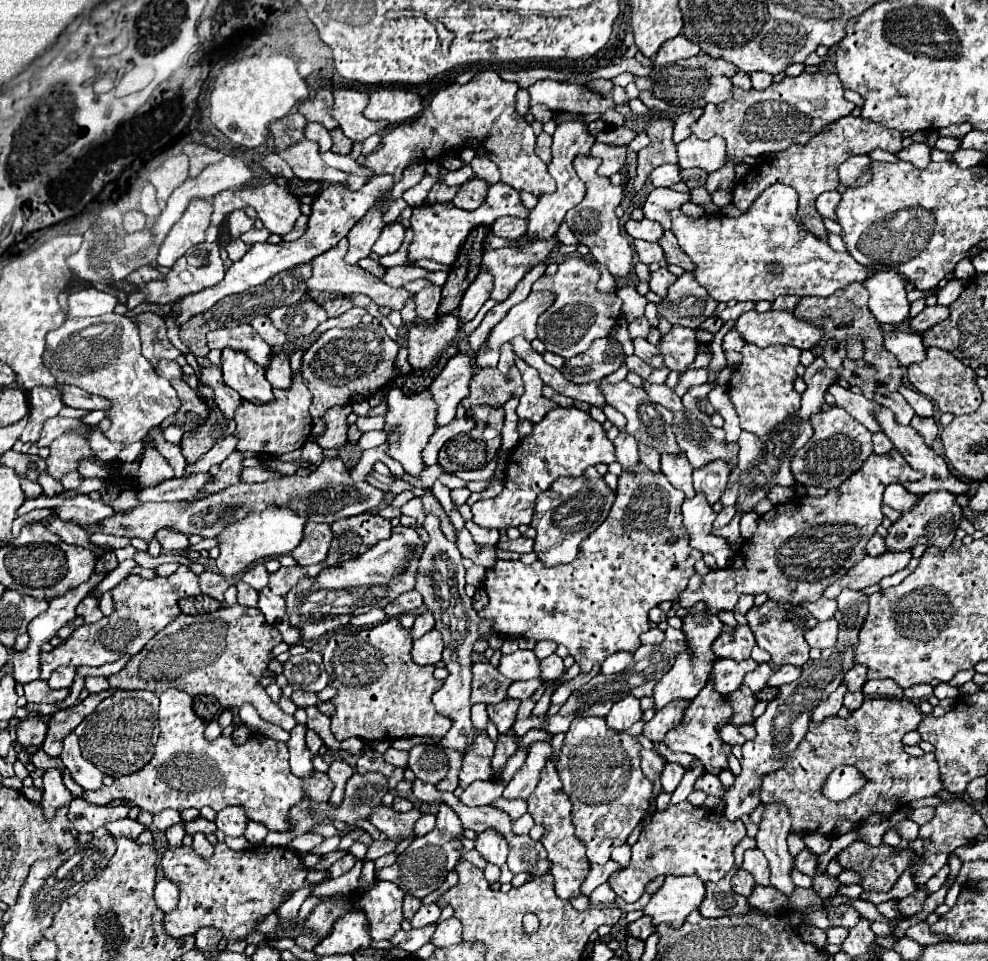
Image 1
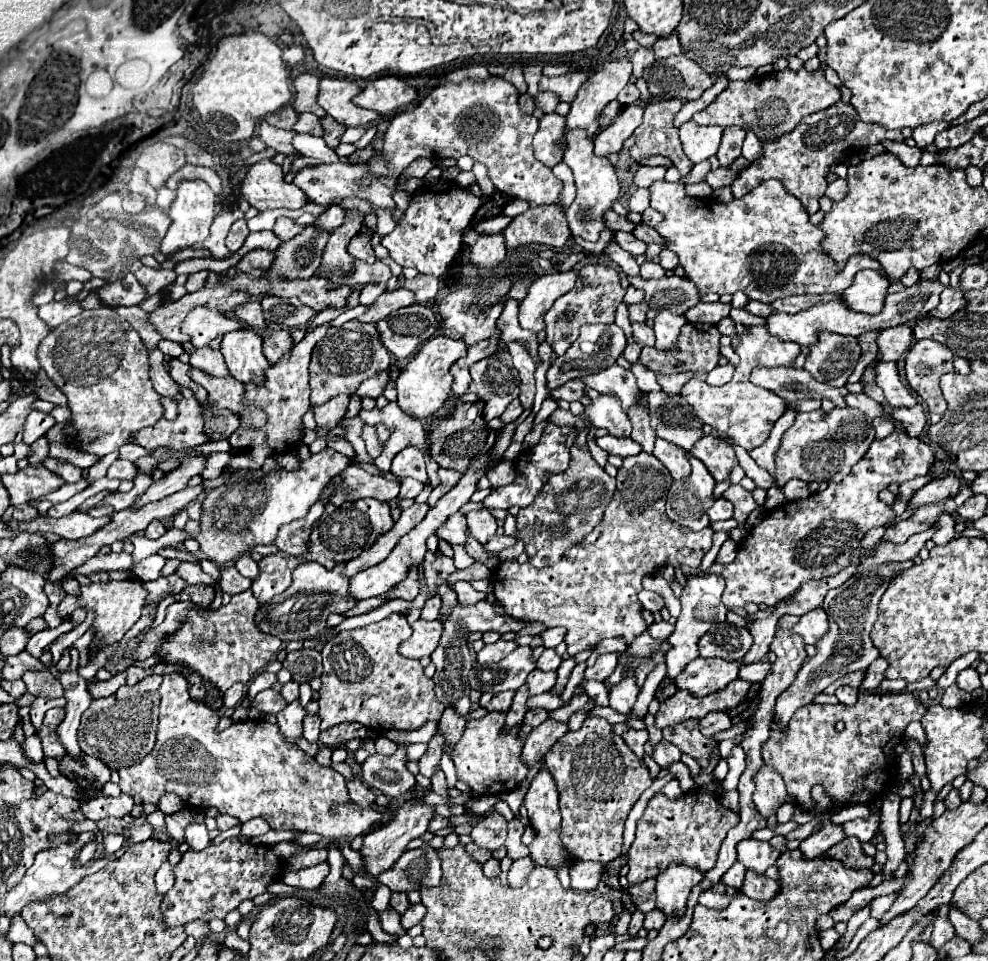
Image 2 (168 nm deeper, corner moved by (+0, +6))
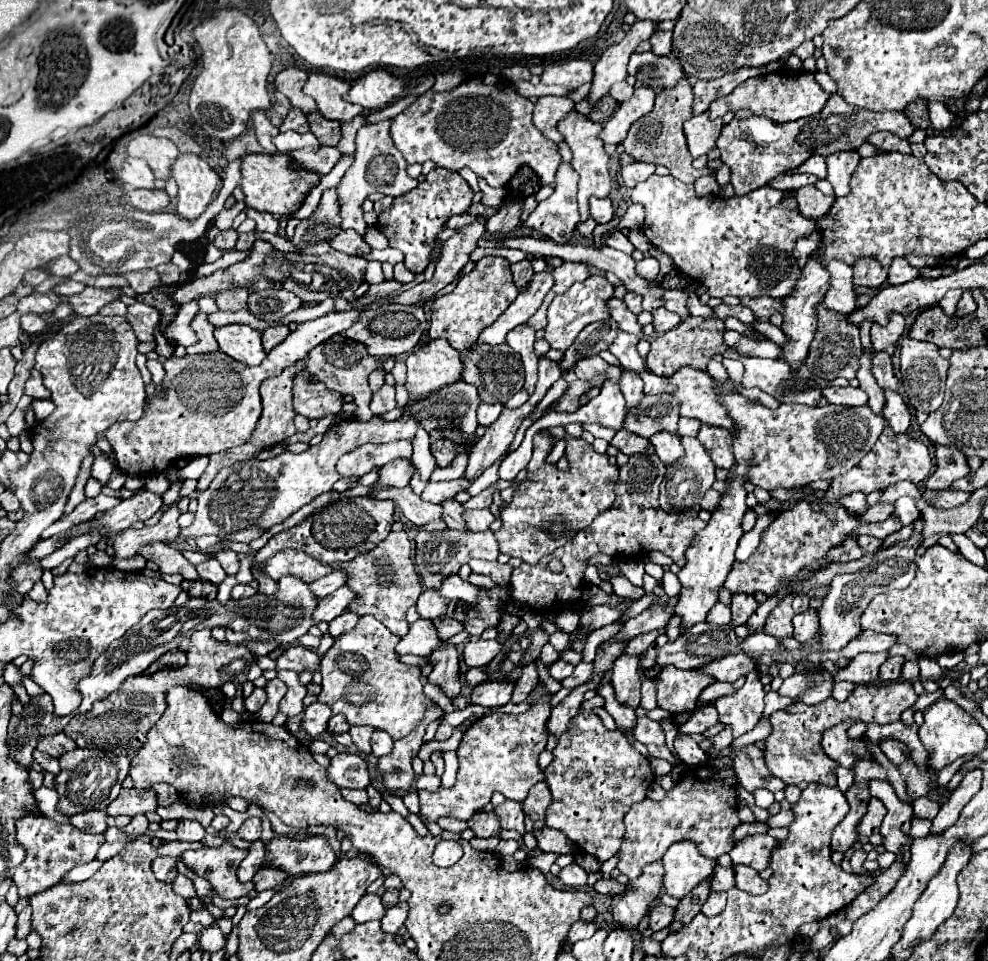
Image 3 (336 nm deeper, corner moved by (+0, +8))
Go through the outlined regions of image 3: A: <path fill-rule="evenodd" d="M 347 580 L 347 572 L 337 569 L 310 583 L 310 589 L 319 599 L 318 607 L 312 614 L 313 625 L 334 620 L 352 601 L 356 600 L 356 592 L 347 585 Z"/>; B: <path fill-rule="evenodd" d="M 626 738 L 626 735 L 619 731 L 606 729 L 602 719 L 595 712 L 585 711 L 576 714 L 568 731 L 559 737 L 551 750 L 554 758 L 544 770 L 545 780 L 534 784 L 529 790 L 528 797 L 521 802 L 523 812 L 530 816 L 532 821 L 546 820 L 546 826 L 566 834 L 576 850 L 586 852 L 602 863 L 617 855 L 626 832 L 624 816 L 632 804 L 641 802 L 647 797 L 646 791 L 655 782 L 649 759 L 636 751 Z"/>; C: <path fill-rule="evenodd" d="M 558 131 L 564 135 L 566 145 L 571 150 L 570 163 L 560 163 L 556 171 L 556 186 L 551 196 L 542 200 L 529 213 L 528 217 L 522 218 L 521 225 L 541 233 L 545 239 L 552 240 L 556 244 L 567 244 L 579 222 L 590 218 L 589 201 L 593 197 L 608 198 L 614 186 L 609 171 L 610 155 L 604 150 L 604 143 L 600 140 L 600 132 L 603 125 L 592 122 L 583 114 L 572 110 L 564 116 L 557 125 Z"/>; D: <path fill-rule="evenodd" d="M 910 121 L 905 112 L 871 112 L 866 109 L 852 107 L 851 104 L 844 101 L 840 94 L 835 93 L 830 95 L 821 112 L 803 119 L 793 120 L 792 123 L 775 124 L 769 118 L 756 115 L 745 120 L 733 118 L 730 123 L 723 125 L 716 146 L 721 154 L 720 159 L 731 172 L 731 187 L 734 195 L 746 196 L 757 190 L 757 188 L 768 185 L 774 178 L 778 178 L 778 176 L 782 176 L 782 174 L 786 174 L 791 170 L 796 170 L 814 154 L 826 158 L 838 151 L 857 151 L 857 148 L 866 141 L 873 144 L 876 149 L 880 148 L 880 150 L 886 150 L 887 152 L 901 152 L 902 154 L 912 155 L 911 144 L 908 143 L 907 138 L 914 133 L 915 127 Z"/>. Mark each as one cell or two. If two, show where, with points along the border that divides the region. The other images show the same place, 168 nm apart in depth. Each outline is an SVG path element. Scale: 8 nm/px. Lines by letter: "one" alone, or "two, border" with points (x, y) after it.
A: two, border (346, 584), (340, 585), (319, 599)
B: two, border (545, 780), (551, 796), (551, 804), (546, 810), (546, 819)
C: two, border (570, 163), (577, 177), (576, 211), (581, 221)
D: two, border (906, 139), (889, 131), (881, 130), (872, 133), (867, 138), (868, 140)

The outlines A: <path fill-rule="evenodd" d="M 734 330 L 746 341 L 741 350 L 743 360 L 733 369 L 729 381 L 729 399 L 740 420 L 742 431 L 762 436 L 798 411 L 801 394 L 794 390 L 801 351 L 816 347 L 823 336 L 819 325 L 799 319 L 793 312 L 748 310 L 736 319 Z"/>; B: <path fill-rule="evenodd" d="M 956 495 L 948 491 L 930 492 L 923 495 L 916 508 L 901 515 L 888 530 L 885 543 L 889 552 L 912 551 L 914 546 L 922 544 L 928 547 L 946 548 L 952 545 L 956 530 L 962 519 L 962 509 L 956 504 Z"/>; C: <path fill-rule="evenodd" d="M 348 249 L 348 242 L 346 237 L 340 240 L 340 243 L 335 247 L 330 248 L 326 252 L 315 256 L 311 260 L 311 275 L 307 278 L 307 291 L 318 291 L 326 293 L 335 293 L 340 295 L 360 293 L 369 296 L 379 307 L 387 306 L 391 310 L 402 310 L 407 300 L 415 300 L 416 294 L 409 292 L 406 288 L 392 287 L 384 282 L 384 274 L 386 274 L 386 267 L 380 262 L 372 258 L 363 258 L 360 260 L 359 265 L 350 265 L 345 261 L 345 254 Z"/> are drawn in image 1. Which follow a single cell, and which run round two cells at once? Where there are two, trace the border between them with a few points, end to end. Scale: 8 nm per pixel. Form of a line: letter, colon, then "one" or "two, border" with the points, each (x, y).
A: two, border (746, 343), (753, 343), (759, 347), (766, 347), (772, 343), (787, 343), (800, 351)
B: one
C: two, border (359, 266), (370, 272), (380, 279)

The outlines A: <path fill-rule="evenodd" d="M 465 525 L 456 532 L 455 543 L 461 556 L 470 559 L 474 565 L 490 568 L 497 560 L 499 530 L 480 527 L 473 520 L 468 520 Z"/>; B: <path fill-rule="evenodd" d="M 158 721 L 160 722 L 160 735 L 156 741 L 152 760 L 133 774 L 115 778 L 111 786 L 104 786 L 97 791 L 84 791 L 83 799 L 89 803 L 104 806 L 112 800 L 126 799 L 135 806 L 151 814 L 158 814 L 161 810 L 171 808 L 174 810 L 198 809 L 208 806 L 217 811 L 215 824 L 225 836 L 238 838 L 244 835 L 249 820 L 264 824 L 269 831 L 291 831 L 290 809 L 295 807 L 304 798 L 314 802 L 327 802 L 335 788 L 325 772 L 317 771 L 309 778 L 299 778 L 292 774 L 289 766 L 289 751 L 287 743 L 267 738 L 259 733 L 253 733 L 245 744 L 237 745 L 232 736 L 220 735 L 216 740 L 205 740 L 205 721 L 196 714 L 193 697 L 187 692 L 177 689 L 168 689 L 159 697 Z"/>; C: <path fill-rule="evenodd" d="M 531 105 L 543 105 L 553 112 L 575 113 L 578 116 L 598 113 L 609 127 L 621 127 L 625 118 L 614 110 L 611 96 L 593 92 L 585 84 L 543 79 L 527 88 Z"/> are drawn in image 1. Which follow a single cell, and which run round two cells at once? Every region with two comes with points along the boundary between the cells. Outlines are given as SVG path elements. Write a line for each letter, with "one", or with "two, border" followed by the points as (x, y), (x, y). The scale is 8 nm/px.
A: two, border (465, 526), (475, 541), (496, 547)
B: two, border (217, 811), (224, 806), (238, 804), (244, 809), (249, 819)
C: one

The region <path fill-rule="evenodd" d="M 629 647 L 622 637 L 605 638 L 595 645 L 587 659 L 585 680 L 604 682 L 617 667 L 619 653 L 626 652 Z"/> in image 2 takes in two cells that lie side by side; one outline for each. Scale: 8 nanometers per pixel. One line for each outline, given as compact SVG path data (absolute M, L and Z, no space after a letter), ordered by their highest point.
M622 637L605 638L600 641L599 645L595 645L590 657L587 659L587 665L593 666L599 656L605 653L621 653L626 652L629 647Z
M605 653L599 656L593 666L587 666L584 672L585 680L604 682L613 674L617 667L619 653Z

